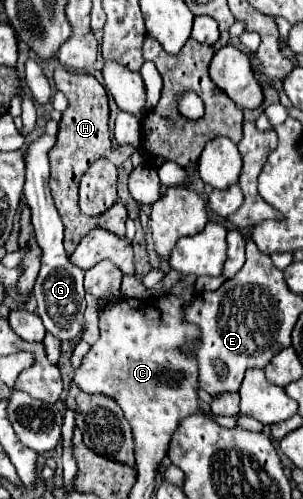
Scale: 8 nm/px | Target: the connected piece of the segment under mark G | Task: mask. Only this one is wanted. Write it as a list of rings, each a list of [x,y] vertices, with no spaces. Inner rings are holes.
[[[40,135],[28,149],[26,155],[26,183],[24,183],[24,197],[28,207],[32,209],[32,225],[34,225],[34,233],[38,239],[38,245],[42,247],[42,269],[40,275],[36,279],[34,285],[34,297],[38,301],[38,309],[36,313],[40,315],[40,319],[44,319],[44,325],[48,329],[48,333],[52,333],[54,337],[58,337],[60,341],[76,341],[82,335],[84,329],[84,309],[86,309],[86,301],[84,301],[84,287],[82,287],[82,277],[84,271],[76,265],[72,265],[68,253],[64,251],[62,245],[62,221],[60,215],[54,207],[54,199],[50,195],[50,187],[48,187],[48,177],[50,177],[50,169],[48,169],[48,151],[54,145],[54,137],[50,135]]]

